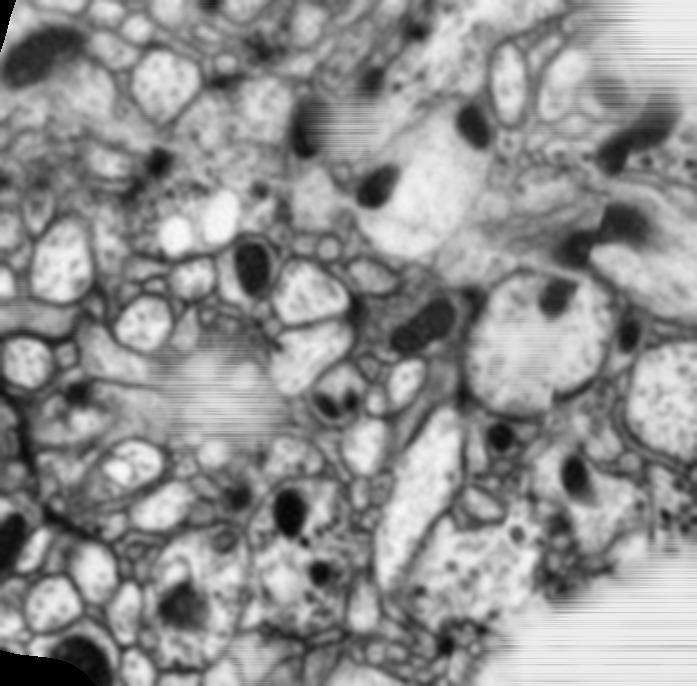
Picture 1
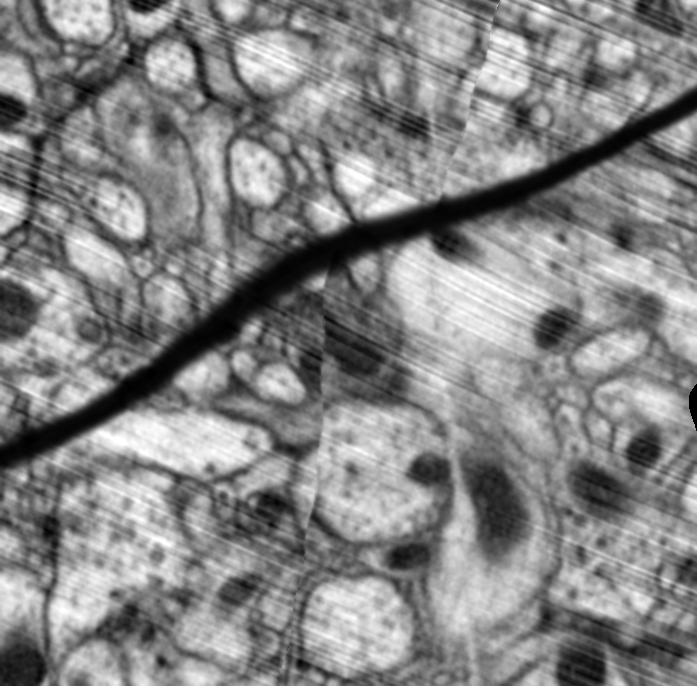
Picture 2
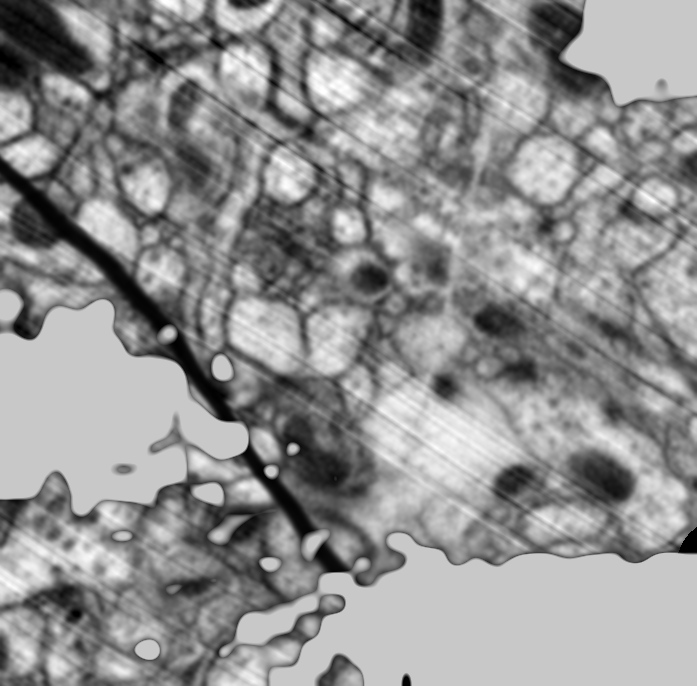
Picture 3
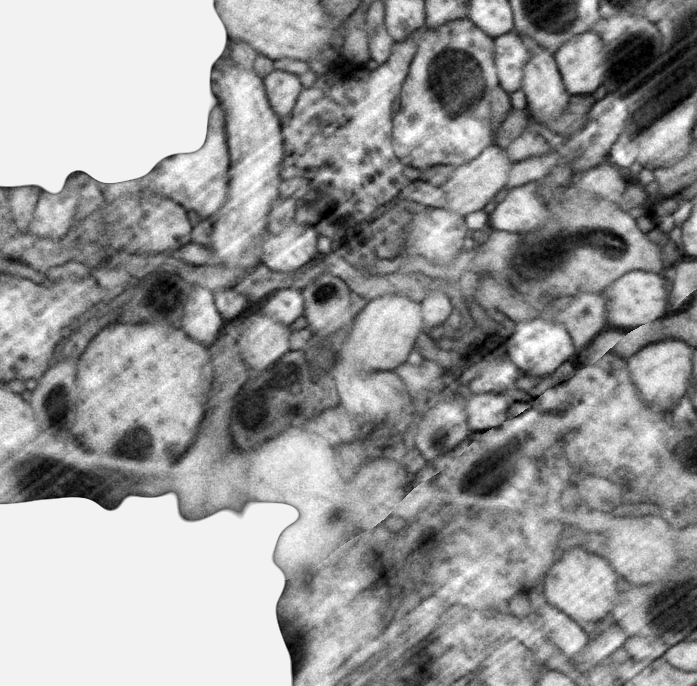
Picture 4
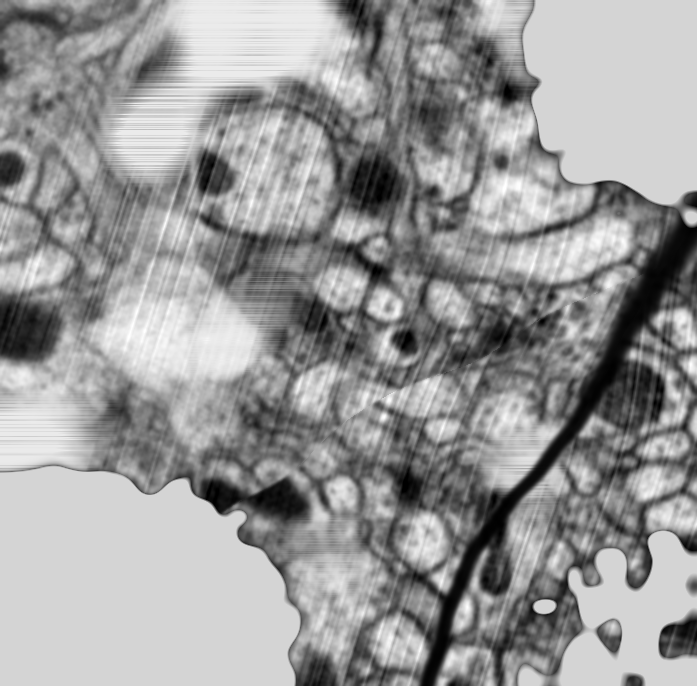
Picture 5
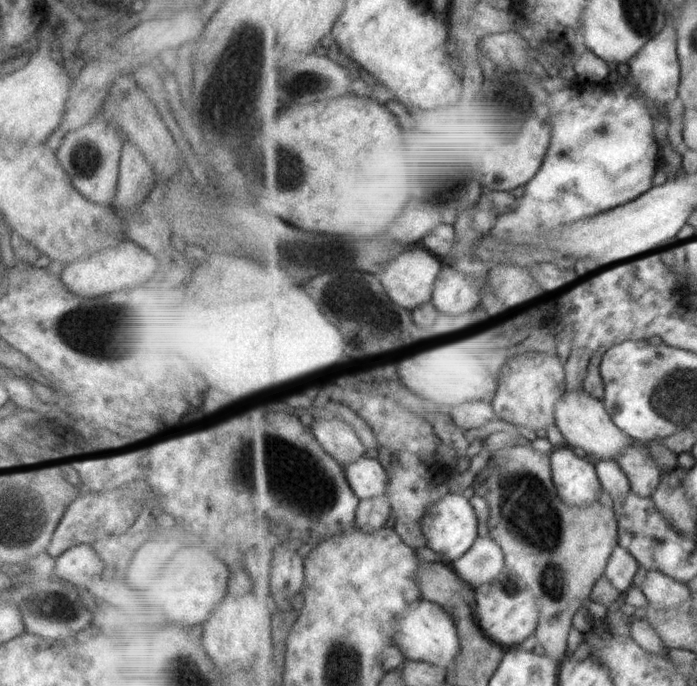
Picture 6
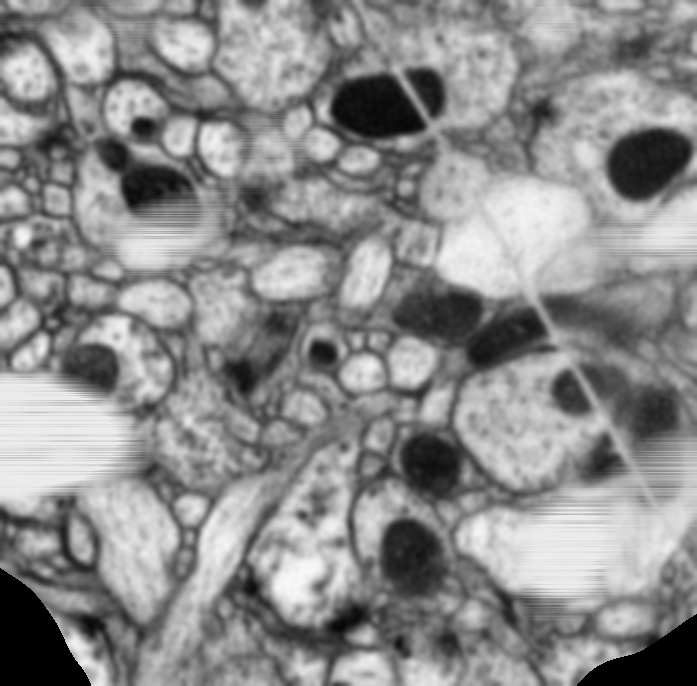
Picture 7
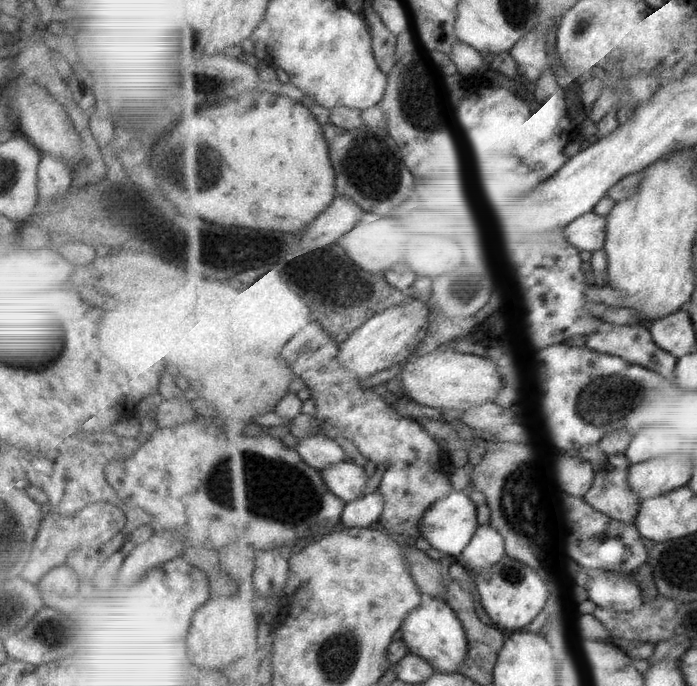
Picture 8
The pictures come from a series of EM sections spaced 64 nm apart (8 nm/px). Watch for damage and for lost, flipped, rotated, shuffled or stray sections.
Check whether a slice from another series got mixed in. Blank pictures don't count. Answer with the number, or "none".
none

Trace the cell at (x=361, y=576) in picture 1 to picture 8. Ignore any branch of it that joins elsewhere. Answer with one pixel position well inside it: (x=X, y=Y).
(x=590, y=231)

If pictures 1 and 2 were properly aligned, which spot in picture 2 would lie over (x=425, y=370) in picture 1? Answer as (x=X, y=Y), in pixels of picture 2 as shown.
(x=298, y=402)

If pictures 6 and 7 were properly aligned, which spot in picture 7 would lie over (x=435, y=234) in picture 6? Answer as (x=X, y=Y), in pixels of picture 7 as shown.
(x=407, y=411)

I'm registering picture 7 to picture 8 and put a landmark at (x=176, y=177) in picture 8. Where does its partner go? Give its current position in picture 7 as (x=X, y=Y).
(x=594, y=373)

